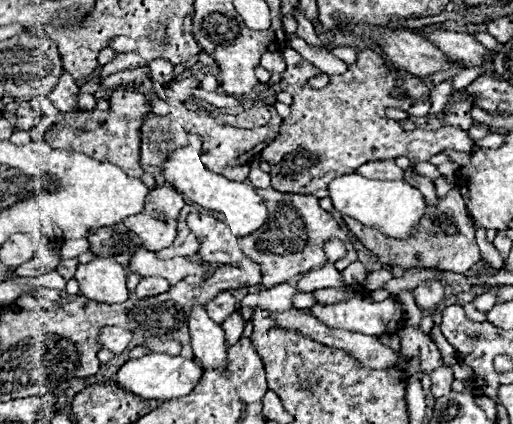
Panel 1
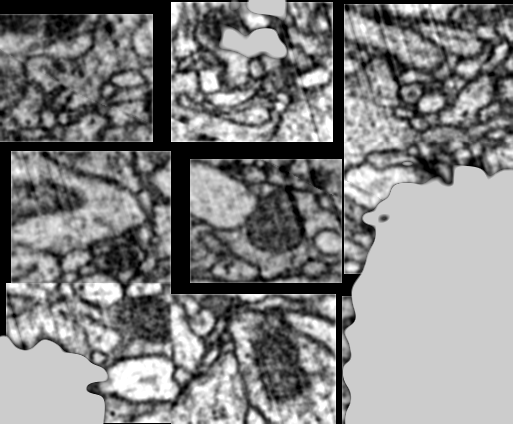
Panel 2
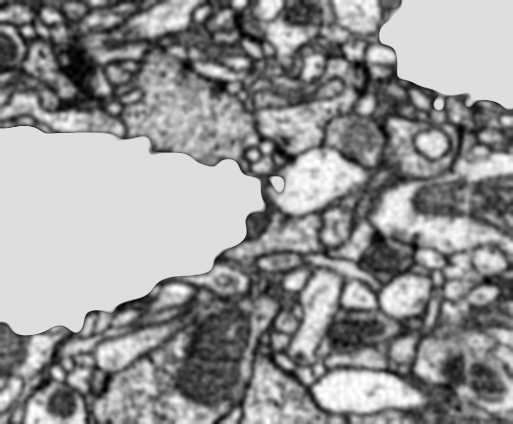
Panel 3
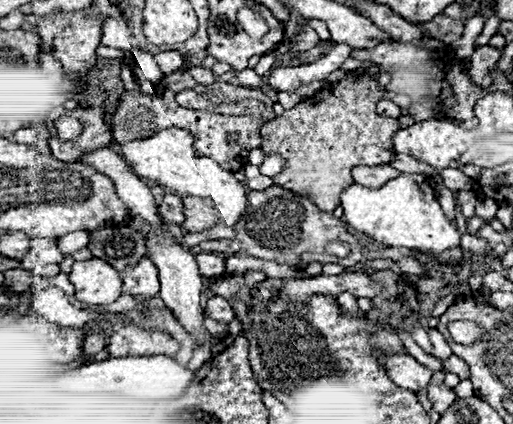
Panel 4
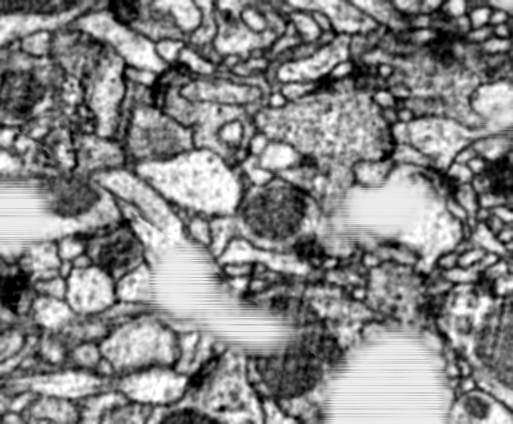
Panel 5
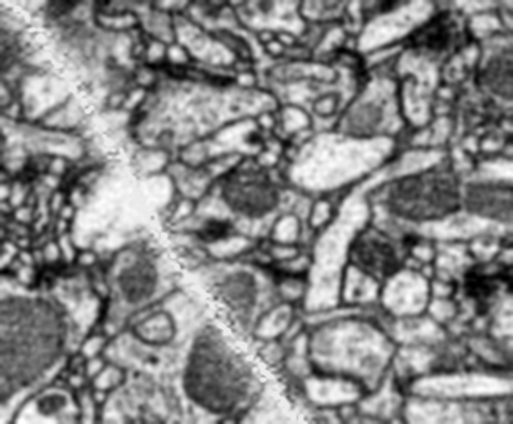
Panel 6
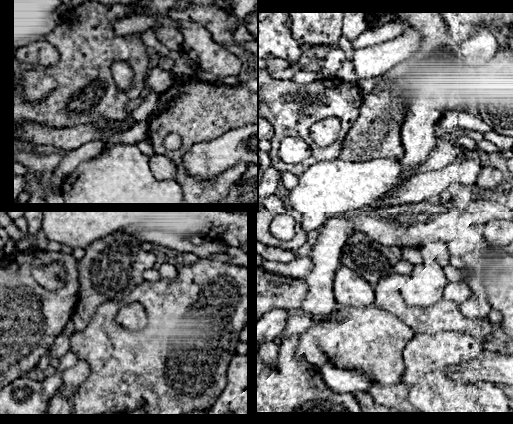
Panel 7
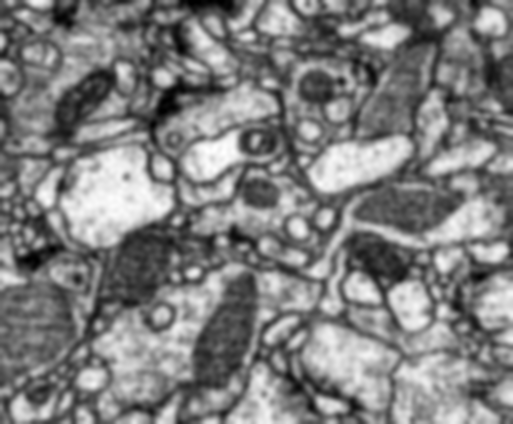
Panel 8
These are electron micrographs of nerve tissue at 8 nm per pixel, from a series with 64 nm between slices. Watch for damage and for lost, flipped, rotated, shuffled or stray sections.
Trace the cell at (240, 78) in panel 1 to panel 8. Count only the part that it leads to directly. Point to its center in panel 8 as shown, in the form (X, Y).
(278, 19)

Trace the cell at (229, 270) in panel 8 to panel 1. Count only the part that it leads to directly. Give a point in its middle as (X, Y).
(332, 399)

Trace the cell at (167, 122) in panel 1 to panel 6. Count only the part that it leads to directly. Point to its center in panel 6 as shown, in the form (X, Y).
(377, 111)

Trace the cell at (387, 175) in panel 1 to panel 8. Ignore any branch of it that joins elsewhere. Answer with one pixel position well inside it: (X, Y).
(163, 169)

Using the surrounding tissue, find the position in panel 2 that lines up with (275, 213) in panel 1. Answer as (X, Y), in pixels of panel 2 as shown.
(270, 209)

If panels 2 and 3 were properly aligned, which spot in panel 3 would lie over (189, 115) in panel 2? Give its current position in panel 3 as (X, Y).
(330, 104)

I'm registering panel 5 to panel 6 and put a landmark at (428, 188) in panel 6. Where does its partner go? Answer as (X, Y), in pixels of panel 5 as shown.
(65, 186)

